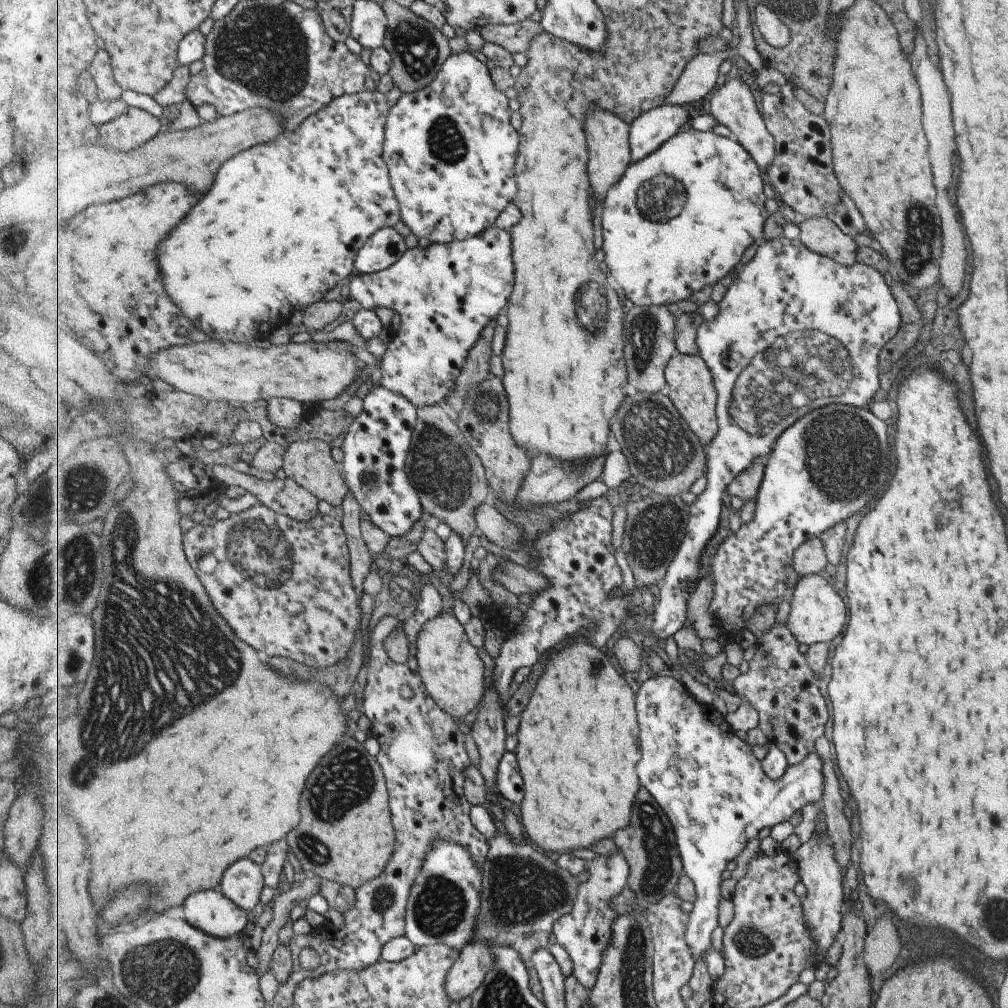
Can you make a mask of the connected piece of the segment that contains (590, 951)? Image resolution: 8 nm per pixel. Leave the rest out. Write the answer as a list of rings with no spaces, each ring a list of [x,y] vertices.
[[[619,850],[613,855],[602,856],[597,855],[592,859],[581,859],[570,853],[563,853],[557,859],[557,862],[566,869],[569,869],[574,875],[579,875],[583,881],[578,892],[578,900],[574,904],[574,909],[561,921],[554,926],[554,936],[556,942],[567,949],[574,962],[574,975],[576,979],[586,988],[591,990],[598,981],[598,974],[602,965],[605,949],[612,941],[612,922],[618,919],[618,916],[609,908],[609,902],[617,896],[617,894],[625,893],[630,880],[630,863],[627,857]]]

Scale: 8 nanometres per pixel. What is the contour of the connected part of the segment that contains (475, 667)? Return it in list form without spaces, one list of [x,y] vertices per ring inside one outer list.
[[[443,612],[424,627],[418,638],[418,660],[426,689],[444,711],[461,720],[480,708],[486,694],[485,662],[453,613]]]

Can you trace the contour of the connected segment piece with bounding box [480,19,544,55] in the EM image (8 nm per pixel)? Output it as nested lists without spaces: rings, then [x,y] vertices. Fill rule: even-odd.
[[[527,19],[512,25],[491,23],[480,31],[487,43],[497,43],[511,51],[512,54],[519,52],[525,55],[531,41],[544,31],[544,26],[541,22],[535,23],[533,20]]]

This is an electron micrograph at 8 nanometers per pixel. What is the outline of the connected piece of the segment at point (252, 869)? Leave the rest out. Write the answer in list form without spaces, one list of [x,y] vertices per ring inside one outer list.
[[[245,857],[226,870],[220,889],[241,908],[251,912],[261,902],[263,886],[266,880],[262,865]]]

